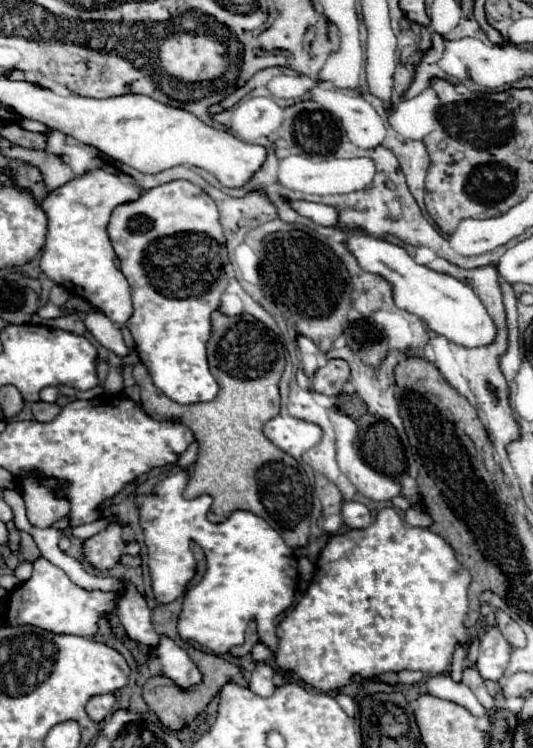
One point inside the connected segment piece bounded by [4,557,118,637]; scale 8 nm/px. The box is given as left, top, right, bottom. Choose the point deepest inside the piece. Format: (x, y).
(49, 600)

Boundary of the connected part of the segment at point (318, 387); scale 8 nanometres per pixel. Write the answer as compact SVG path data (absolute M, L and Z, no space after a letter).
M330 359L312 377L312 389L324 395L338 395L348 377L350 377L348 363L344 359Z

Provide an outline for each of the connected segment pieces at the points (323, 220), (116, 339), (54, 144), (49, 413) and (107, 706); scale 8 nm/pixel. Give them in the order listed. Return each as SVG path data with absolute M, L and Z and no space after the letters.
M290 201L290 205L304 217L312 219L318 225L336 225L336 209L328 205L318 205L318 203L308 203L308 201Z
M100 311L98 313L88 313L84 323L86 323L86 329L94 335L94 339L100 345L114 351L118 357L130 355L130 349L122 341L122 333L118 331L118 327L104 313L100 313Z
M52 131L52 133L48 133L46 153L62 155L62 153L64 153L64 147L66 147L66 135L64 135L64 133L60 133L60 131Z
M36 401L36 403L32 403L32 413L38 421L52 421L60 413L60 407L56 403Z
M112 693L96 695L96 697L92 697L92 699L88 701L86 713L88 713L96 723L100 723L100 721L104 721L108 715L112 715L114 705L116 705L116 699L114 699Z

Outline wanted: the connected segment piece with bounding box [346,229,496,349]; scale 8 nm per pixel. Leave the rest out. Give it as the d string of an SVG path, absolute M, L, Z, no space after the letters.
M352 229L346 243L364 271L382 275L392 283L394 303L400 309L406 309L424 319L434 333L440 333L456 345L468 349L484 347L496 341L496 325L492 323L492 317L488 315L486 307L480 303L476 293L462 281L444 273L436 273L424 265L418 265L406 253L406 249L388 243L386 239L372 237L360 229Z

